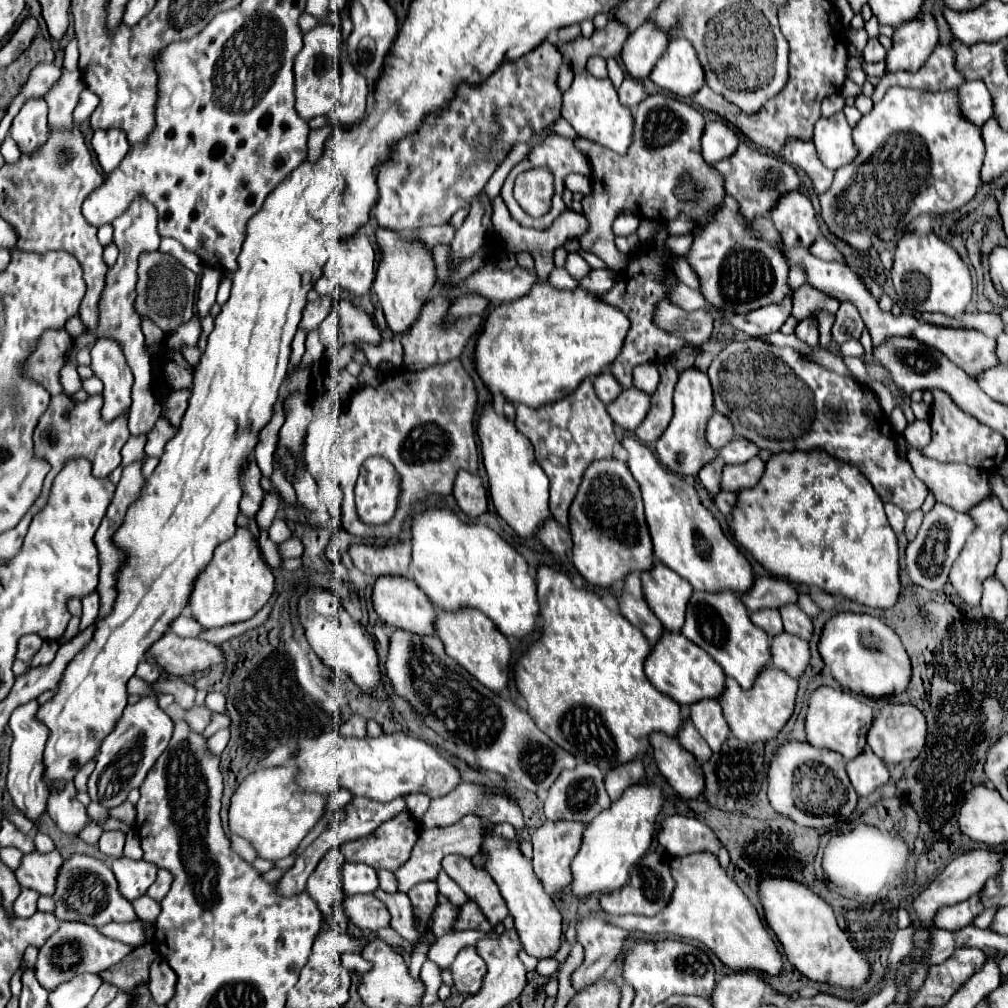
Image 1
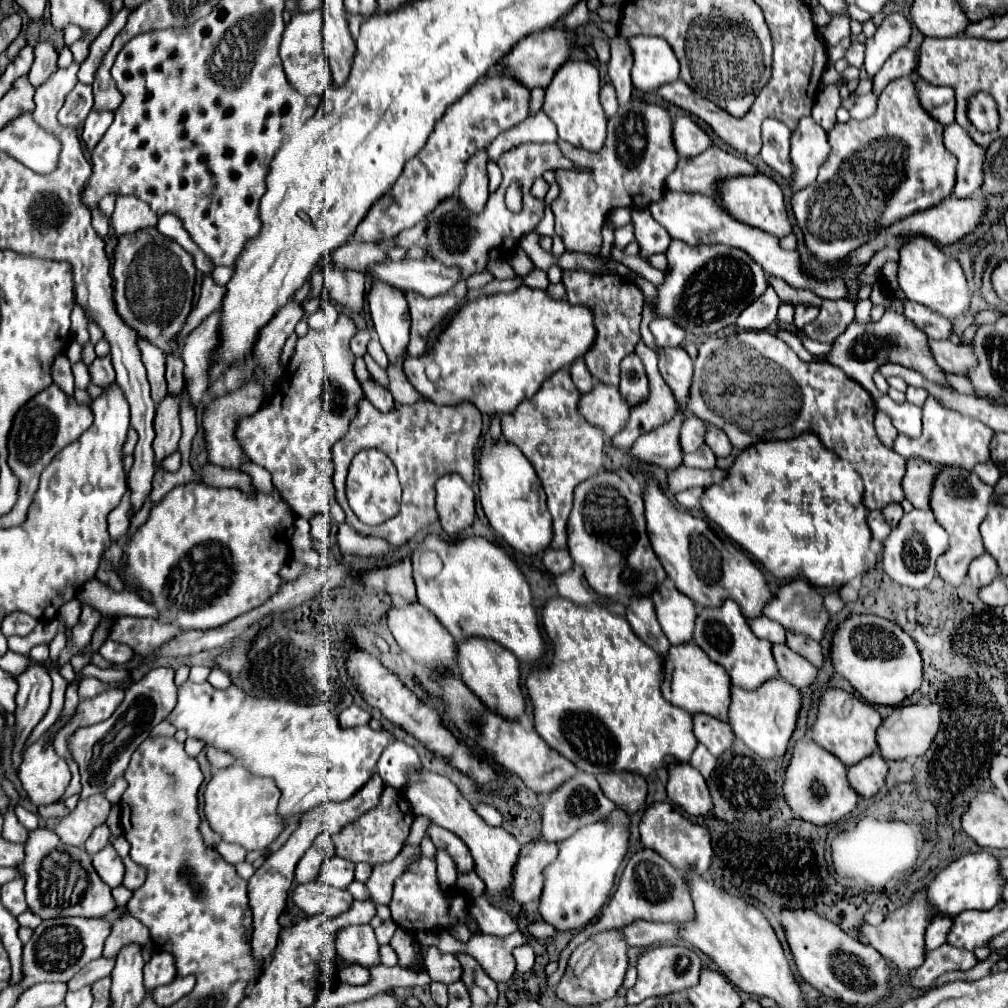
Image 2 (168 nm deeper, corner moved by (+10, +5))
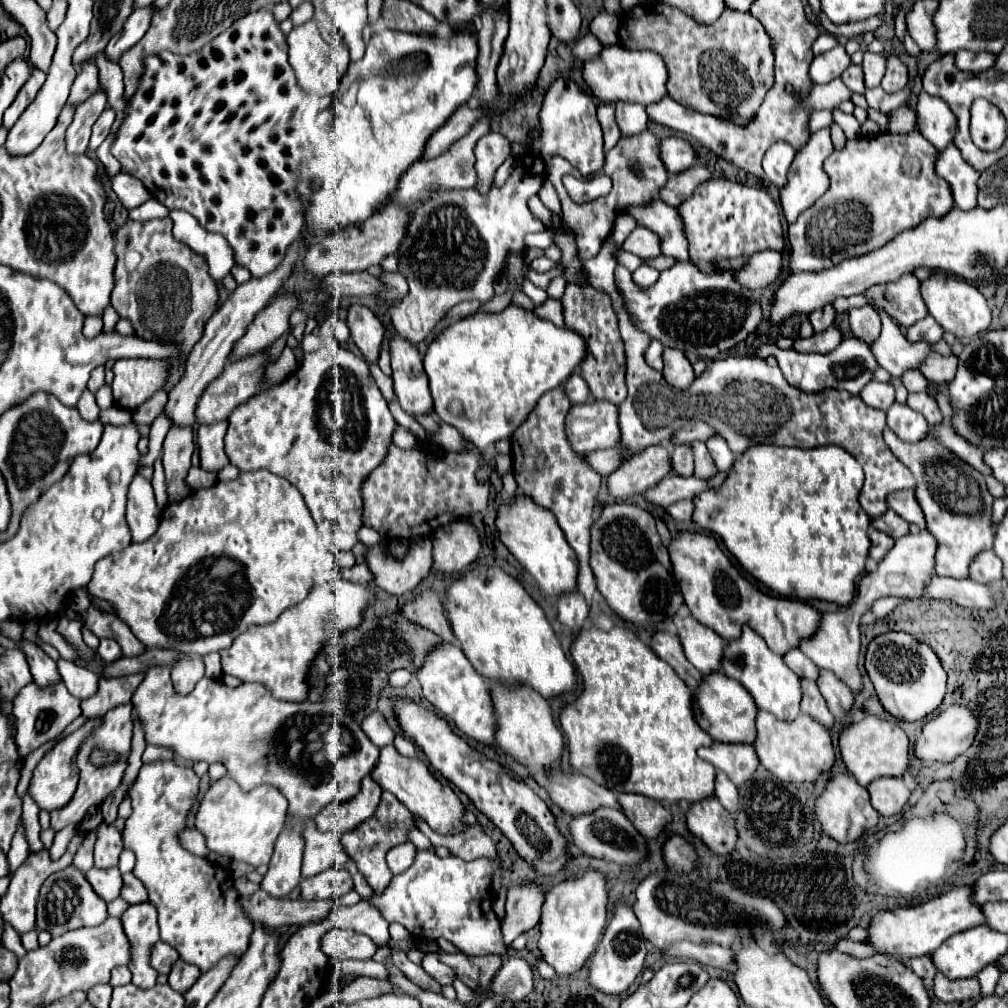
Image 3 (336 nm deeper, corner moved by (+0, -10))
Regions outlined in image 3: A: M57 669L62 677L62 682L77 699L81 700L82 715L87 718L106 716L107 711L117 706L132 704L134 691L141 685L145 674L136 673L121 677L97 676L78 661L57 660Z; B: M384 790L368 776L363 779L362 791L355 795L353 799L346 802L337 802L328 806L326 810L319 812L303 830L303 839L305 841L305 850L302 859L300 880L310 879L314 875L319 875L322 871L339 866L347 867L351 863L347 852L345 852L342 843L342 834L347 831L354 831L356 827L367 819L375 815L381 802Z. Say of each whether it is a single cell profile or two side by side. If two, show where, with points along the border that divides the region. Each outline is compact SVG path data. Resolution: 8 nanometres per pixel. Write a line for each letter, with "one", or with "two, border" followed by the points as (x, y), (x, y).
A: two, border (98, 677), (97, 688), (94, 693), (81, 700)
B: two, border (313, 820), (317, 829), (323, 832), (333, 830), (341, 834)

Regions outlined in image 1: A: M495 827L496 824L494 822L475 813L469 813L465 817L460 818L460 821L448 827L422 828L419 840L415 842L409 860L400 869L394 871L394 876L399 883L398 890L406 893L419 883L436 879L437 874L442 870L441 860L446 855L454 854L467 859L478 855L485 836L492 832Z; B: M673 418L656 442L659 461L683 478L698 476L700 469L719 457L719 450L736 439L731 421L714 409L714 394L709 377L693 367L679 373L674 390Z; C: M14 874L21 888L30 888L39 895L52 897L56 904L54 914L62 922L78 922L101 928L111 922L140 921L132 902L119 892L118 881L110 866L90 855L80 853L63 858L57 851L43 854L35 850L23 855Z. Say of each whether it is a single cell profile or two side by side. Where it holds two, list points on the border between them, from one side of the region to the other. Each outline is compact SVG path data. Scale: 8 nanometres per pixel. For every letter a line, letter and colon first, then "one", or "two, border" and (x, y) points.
A: one
B: two, border (715, 412), (708, 419), (705, 435), (706, 440), (718, 450)
C: two, border (66, 858), (55, 879), (55, 889), (52, 896)

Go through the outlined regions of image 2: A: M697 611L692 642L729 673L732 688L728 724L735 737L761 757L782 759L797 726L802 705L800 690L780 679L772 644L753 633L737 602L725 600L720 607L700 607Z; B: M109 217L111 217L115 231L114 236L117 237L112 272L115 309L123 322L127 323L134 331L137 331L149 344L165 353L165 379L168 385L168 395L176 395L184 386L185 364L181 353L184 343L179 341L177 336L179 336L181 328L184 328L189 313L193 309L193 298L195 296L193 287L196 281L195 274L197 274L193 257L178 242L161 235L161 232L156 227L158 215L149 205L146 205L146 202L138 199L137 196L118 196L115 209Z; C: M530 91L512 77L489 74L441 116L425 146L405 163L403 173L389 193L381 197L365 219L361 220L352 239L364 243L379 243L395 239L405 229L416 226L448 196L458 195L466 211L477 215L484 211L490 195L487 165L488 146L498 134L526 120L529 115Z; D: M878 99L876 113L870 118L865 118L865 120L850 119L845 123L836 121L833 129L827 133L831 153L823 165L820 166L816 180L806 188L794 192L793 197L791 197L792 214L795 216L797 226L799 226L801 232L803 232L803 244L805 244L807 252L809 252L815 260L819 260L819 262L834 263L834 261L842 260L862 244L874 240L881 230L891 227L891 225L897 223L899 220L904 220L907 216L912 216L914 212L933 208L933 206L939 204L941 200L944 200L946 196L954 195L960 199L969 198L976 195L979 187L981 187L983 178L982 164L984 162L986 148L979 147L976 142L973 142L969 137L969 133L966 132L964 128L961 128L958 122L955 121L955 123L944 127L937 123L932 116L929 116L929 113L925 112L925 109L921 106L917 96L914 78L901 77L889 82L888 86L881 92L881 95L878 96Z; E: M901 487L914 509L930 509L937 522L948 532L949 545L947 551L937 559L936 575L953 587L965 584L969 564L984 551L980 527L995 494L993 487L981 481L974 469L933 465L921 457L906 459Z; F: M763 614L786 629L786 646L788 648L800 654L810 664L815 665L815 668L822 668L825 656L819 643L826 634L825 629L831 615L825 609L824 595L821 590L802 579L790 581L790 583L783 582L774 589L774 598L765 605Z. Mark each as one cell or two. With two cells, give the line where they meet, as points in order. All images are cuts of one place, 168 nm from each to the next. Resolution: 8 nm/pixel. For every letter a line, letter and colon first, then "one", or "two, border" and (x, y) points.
A: two, border (779, 678), (769, 679), (752, 690), (742, 689), (736, 685), (732, 686)
B: two, border (155, 226), (152, 225), (129, 233), (122, 233), (117, 237)
C: two, border (487, 149), (482, 148), (478, 150), (464, 164), (464, 173), (457, 193)
D: two, border (944, 127), (942, 132), (943, 145), (956, 158), (952, 194)
E: two, border (936, 465), (937, 471), (932, 480), (931, 491), (928, 496), (928, 506), (930, 508)
F: two, border (786, 630), (789, 629), (793, 632), (804, 634), (818, 643)

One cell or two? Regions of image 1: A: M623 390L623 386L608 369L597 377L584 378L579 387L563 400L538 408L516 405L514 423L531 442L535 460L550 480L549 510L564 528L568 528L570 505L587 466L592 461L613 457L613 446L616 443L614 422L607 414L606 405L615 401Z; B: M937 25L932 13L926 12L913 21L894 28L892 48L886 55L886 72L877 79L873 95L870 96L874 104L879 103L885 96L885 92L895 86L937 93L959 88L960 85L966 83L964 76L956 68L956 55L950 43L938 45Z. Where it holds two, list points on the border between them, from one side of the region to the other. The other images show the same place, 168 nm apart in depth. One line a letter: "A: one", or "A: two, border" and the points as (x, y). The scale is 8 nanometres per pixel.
A: two, border (594, 378), (594, 391), (605, 406)
B: two, border (938, 45), (914, 72), (908, 70), (888, 70), (886, 72)

